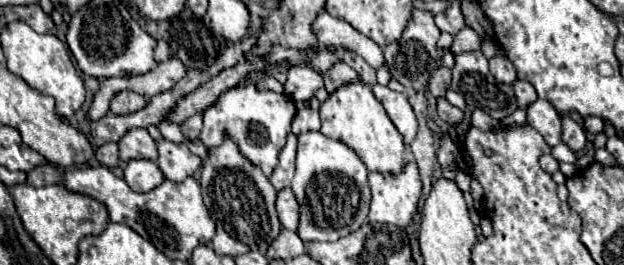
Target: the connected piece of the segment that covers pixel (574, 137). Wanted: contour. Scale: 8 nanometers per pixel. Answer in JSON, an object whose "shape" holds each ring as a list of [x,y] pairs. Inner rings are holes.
{"shape":[[[563,116],[563,142],[573,152],[581,152],[585,148],[585,142],[587,142],[583,128],[571,116]]]}

